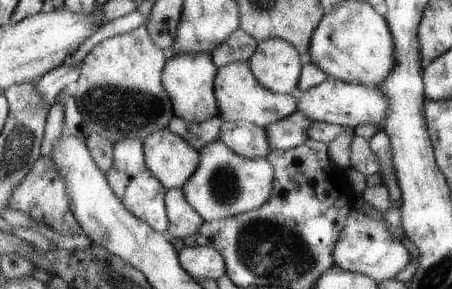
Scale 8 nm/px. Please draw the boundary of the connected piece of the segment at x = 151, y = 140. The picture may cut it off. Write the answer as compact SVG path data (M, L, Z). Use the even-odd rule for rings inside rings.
M167 127L149 134L142 142L149 171L166 190L181 190L197 169L197 149Z

